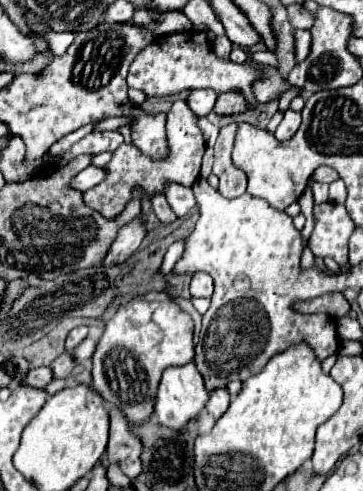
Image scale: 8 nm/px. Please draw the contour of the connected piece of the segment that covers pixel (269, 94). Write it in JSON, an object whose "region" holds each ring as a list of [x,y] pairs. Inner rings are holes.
{"region":[[[264,67],[264,71],[266,71],[266,79],[256,81],[254,89],[256,89],[256,99],[260,103],[266,103],[266,101],[270,103],[276,97],[280,99],[290,89],[290,85],[282,81],[282,77],[278,75],[278,71],[274,67]]]}

